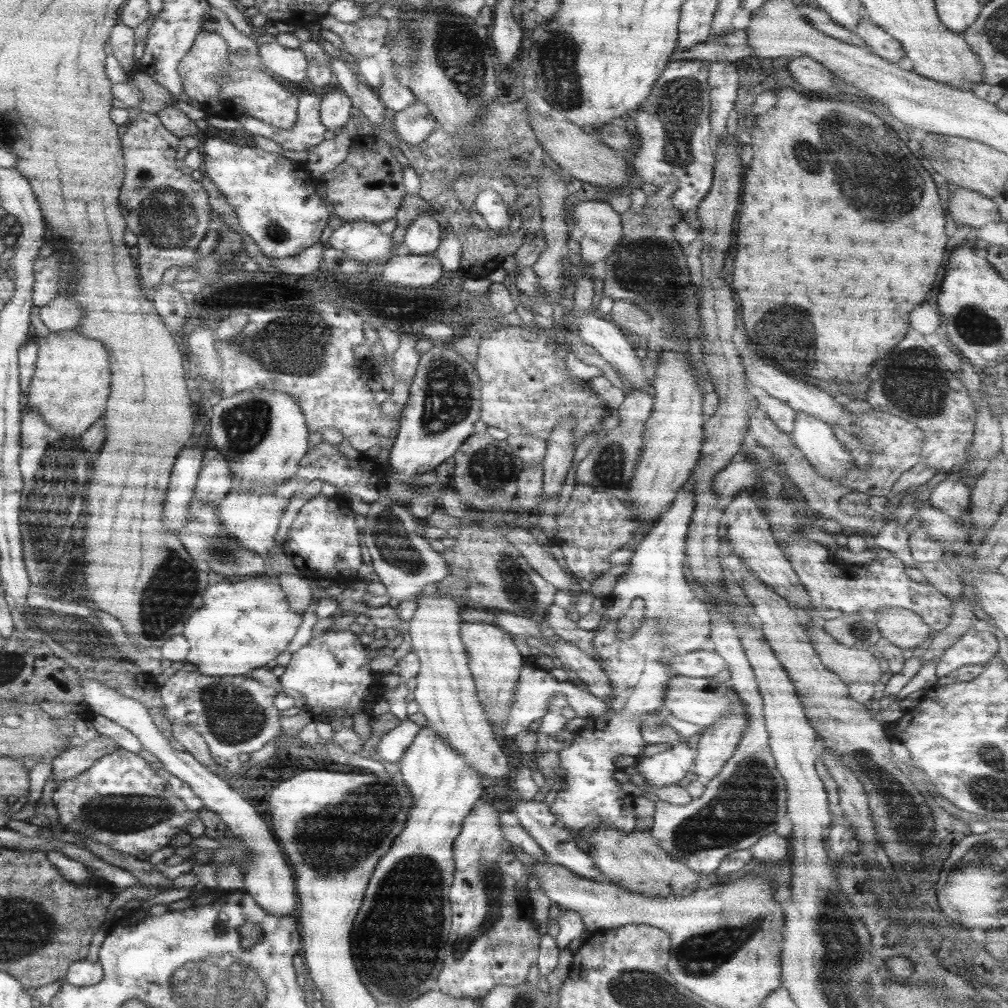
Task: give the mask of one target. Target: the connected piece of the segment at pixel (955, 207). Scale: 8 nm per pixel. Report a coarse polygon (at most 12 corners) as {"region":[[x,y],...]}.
{"region":[[952,187],[948,212],[956,224],[979,229],[1000,222],[991,198]]}

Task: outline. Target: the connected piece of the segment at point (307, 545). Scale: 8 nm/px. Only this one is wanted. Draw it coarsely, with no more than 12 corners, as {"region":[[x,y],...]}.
{"region":[[321,492],[284,542],[304,578],[352,587],[360,534],[346,504]]}

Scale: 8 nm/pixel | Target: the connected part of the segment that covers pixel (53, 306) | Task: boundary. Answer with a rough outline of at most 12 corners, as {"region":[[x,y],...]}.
{"region":[[66,294],[39,307],[54,333],[74,330],[80,307]]}

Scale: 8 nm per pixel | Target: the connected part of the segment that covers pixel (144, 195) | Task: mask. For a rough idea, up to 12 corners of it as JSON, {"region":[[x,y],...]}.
{"region":[[136,110],[120,210],[142,290],[192,267],[215,215],[180,140]]}

